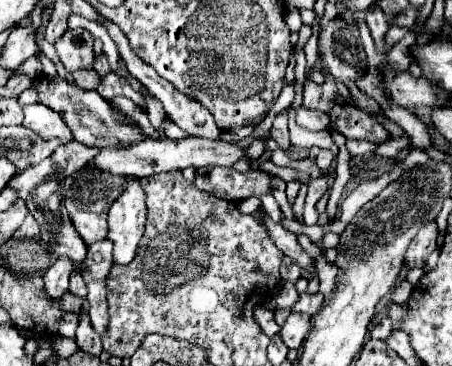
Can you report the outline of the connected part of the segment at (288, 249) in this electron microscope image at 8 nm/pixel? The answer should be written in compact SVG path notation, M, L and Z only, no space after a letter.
M256 213L254 217L258 217L258 221L262 221L262 223L266 225L266 229L270 231L270 237L274 239L276 247L278 247L284 255L288 255L288 257L290 257L290 259L292 259L300 269L308 271L306 279L308 279L308 281L310 281L310 279L314 279L314 277L316 277L314 263L312 263L310 255L306 255L306 253L302 251L302 247L298 245L296 235L294 235L294 233L290 233L290 231L286 231L280 223L274 223L266 213Z

